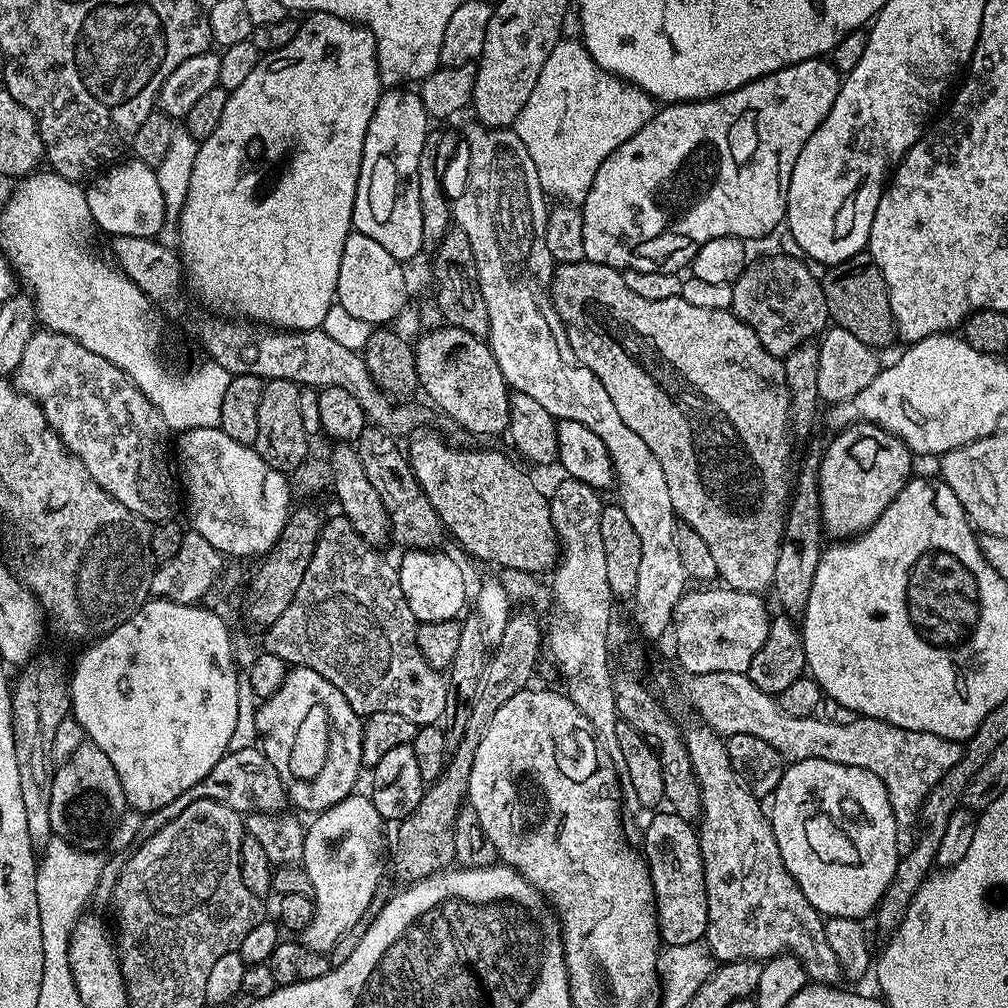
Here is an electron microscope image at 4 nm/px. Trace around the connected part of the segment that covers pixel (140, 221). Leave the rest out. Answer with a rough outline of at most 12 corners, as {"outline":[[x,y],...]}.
{"outline":[[135,158],[87,185],[92,223],[156,238],[164,226],[157,169]]}

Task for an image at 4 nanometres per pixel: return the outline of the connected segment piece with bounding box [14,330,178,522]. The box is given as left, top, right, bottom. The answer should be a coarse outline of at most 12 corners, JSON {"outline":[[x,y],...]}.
{"outline":[[37,330],[19,392],[149,522],[178,500],[170,430],[121,368]]}

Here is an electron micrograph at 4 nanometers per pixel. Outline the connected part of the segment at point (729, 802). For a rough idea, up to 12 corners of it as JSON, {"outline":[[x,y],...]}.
{"outline":[[703,722],[683,733],[700,787],[706,947],[795,956],[841,983],[825,917],[772,821]]}

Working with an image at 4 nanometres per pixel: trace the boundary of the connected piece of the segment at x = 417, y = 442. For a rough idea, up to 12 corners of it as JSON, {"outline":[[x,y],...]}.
{"outline":[[420,430],[445,533],[514,572],[558,561],[549,497],[510,457]]}

